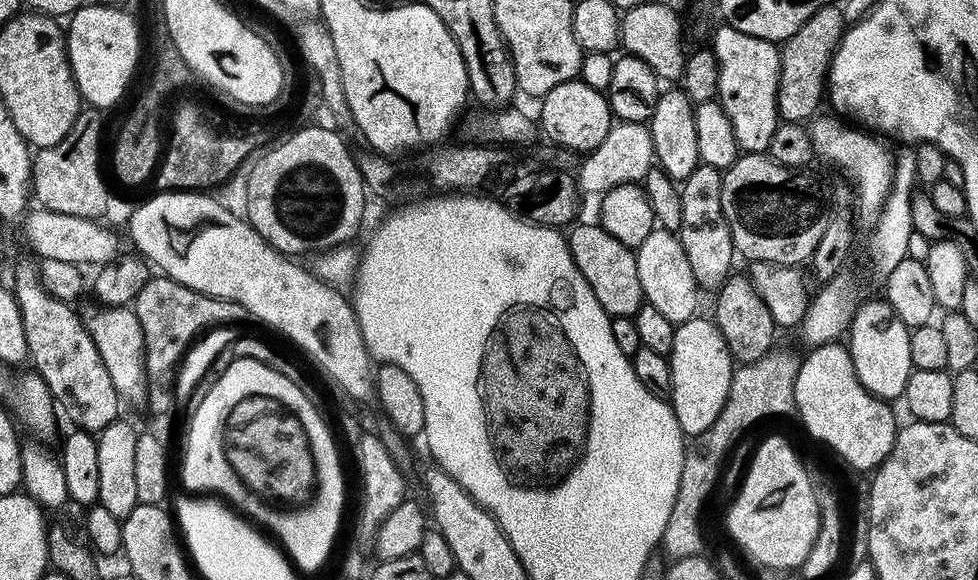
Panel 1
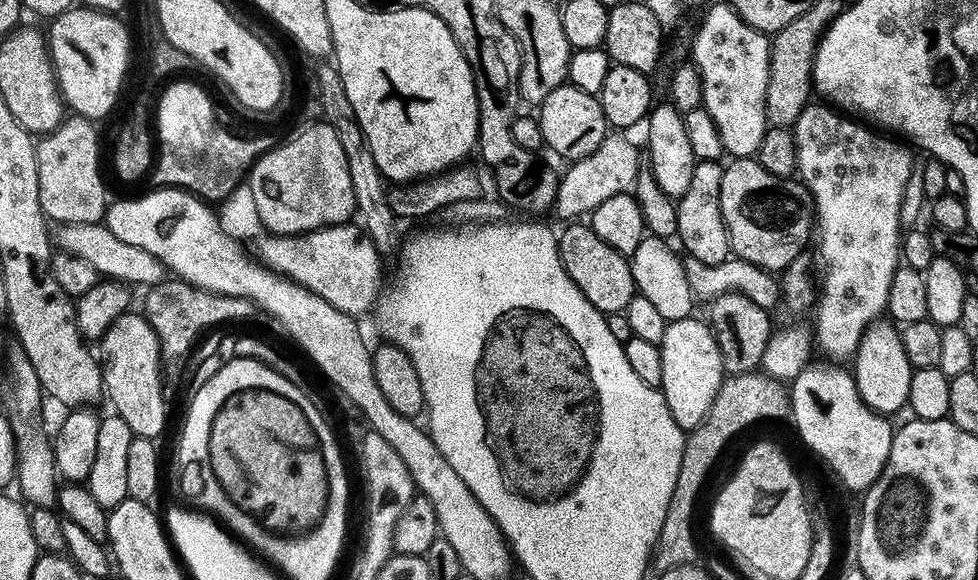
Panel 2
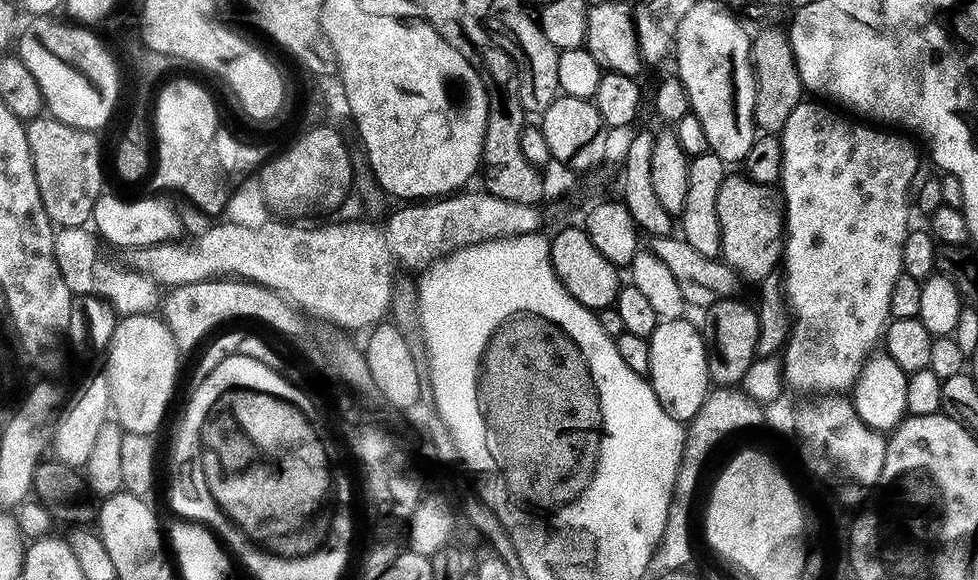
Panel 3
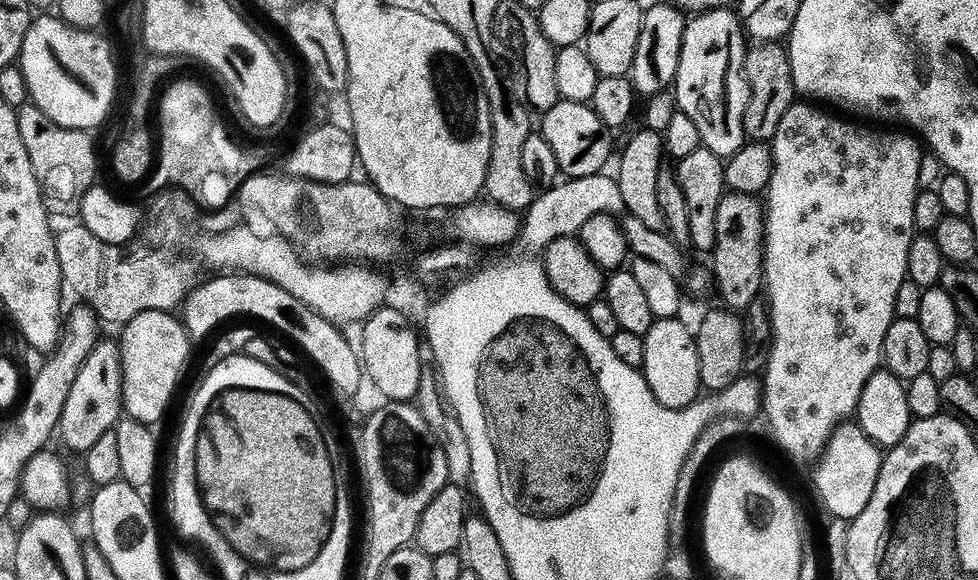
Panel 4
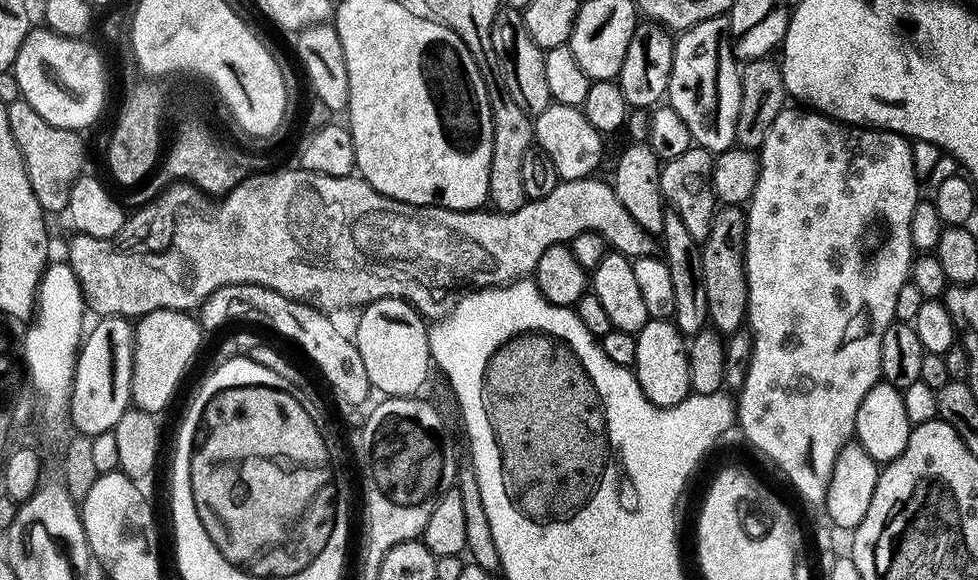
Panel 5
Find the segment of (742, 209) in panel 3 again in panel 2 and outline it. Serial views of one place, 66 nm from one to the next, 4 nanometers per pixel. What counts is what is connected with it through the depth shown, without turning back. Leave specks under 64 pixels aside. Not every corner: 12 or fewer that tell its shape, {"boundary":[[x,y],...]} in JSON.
{"boundary":[[754,158],[729,159],[722,174],[722,218],[731,255],[769,274],[802,254],[778,250],[782,234],[760,232],[742,200],[778,184]]}

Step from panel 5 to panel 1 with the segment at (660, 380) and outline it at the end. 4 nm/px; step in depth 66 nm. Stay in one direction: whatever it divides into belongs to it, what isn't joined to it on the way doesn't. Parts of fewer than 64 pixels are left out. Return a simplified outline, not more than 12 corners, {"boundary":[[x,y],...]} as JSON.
{"boundary":[[715,319],[676,324],[672,410],[689,437],[728,401],[734,357]]}

